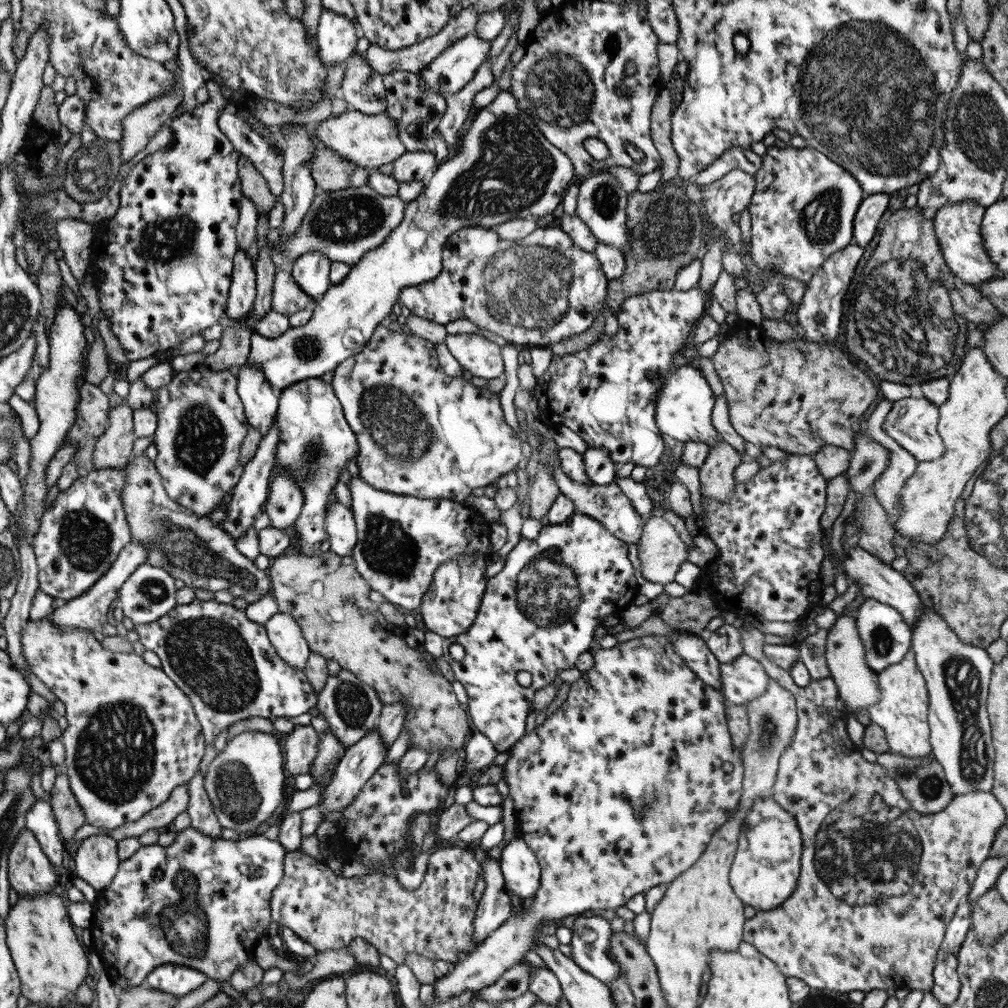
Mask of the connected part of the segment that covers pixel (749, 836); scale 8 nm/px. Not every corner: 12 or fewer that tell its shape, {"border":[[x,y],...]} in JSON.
{"border":[[773,797],[742,821],[733,891],[774,910],[798,886],[797,820]]}

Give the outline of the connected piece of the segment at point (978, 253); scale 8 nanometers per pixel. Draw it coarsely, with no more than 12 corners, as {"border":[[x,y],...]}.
{"border":[[972,199],[938,208],[934,232],[964,283],[1002,276],[984,250],[985,206]]}

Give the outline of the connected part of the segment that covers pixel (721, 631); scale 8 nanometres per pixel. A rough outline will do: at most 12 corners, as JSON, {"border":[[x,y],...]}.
{"border":[[724,623],[705,636],[716,659],[744,654],[740,629]]}

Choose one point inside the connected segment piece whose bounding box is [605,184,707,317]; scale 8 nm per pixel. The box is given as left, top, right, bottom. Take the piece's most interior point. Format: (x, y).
(666, 229)

